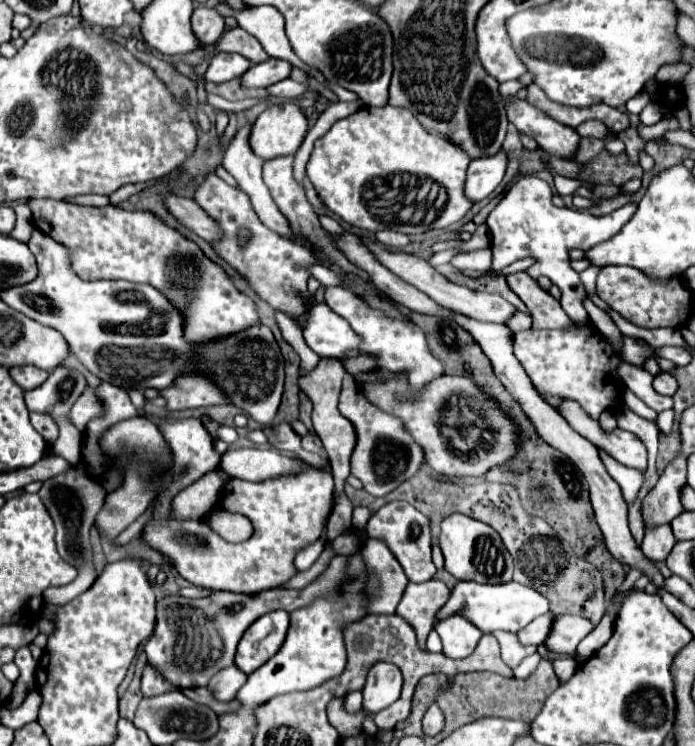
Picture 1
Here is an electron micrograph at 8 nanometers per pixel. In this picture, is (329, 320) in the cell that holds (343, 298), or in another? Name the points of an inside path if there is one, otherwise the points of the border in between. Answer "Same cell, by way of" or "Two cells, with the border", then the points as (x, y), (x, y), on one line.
Two cells, with the border (324, 302), (335, 313), (346, 319), (351, 329), (355, 332)

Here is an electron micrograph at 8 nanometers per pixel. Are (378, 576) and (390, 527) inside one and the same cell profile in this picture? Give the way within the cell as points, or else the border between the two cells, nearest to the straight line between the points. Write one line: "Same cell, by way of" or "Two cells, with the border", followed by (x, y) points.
Two cells, with the border (367, 537), (383, 540), (388, 545), (388, 548), (401, 564), (410, 582)

